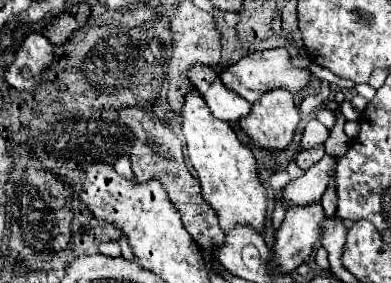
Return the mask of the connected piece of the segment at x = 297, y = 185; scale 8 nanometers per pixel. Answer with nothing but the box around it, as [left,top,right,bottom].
[283,155,335,207]

